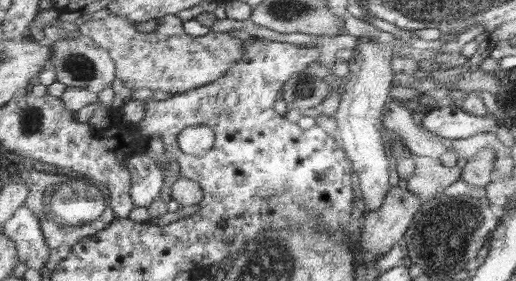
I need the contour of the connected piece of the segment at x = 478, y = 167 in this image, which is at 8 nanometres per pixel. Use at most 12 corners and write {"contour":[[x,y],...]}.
{"contour":[[494,152],[466,159],[460,179],[485,188],[493,181]]}

